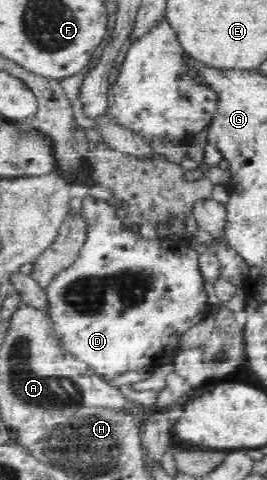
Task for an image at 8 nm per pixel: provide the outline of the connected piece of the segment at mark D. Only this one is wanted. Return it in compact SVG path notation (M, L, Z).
M84 196L82 206L83 214L87 214L90 218L89 226L87 226L87 240L80 250L77 260L75 260L69 268L63 269L57 274L51 284L49 284L49 287L45 289L47 297L49 298L49 316L53 320L54 330L56 331L57 337L61 338L65 351L69 351L74 356L77 356L82 362L91 366L106 379L115 378L115 376L125 374L126 372L137 371L143 368L149 372L153 372L158 367L171 362L178 353L179 342L183 334L210 315L211 306L207 303L208 298L206 290L204 289L206 281L203 279L203 271L200 269L199 252L191 246L190 239L173 234L170 237L158 235L155 240L149 240L149 238L143 238L139 230L135 232L135 230L131 228L125 228L123 219L117 218L115 215L115 210L118 206L110 200Z

